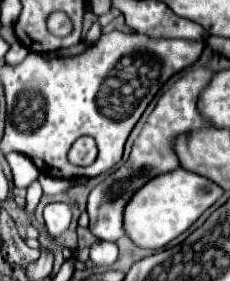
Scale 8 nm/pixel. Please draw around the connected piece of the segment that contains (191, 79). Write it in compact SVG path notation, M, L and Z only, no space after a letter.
M198 68L198 70L190 70L186 72L178 82L174 82L158 100L154 112L148 116L138 140L134 142L130 160L118 168L116 172L112 172L106 180L102 180L88 196L88 216L90 216L90 232L98 238L98 240L110 240L116 242L120 236L124 236L124 228L122 228L122 210L128 204L128 200L132 198L132 192L140 190L148 180L152 180L154 176L166 174L176 170L178 158L172 150L172 140L178 134L184 132L192 132L204 126L210 126L206 120L200 118L198 108L196 108L196 100L198 94L206 88L206 84L210 82L210 78L214 76L212 70L206 68Z

